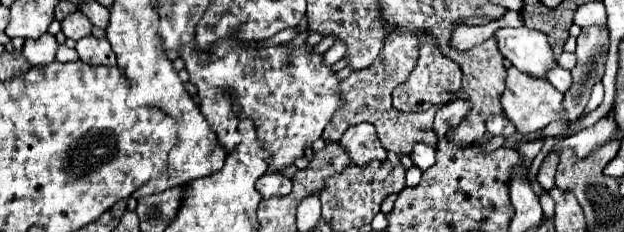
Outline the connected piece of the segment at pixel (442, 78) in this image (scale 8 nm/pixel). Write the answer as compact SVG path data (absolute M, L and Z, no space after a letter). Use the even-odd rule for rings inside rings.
M415 33L419 39L419 58L416 68L407 81L396 87L392 94L392 104L397 111L427 111L433 105L443 105L455 97L461 87L461 71L459 65L445 57L435 43L433 33ZM399 93L399 95L397 95Z

